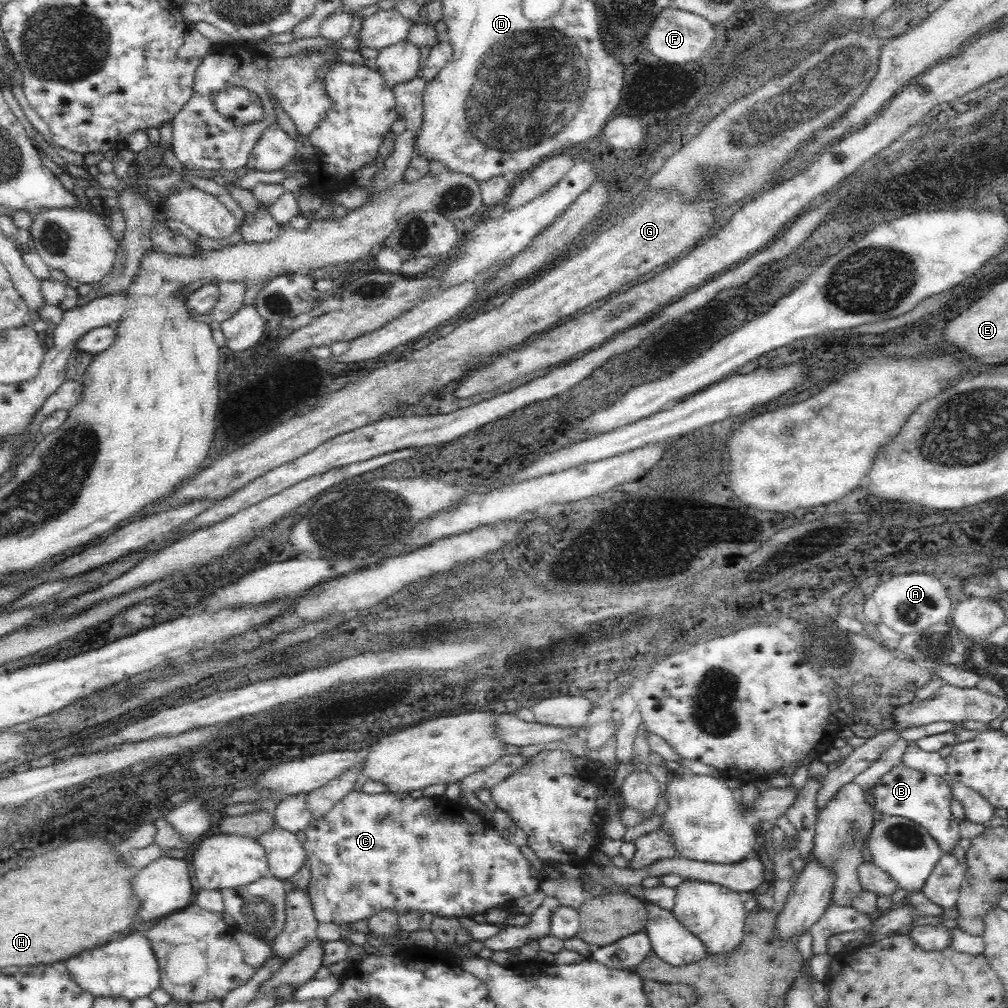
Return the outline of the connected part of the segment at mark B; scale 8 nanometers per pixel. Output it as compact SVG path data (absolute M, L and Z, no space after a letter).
M903 763L884 774L871 789L876 811L886 816L903 817L924 826L943 852L951 852L961 839L959 820L950 813L953 793L944 778L914 770Z

